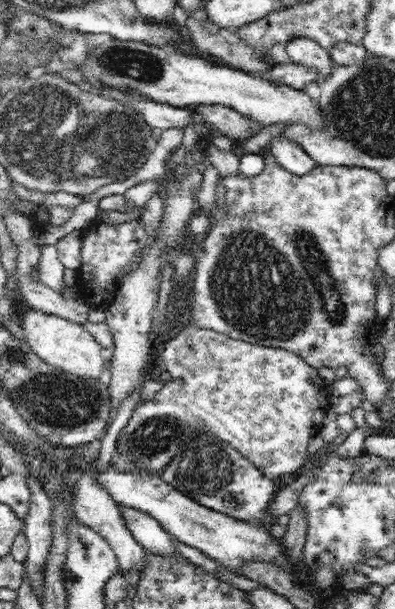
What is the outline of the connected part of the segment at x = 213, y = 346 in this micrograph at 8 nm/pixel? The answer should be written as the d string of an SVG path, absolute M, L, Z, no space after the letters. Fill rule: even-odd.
M190 324L189 327L184 328L178 335L175 335L164 343L160 362L170 372L172 379L168 384L164 384L161 387L161 390L157 392L153 399L142 399L136 404L129 422L125 424L125 428L123 428L119 440L117 440L118 454L127 457L129 461L135 463L137 470L146 472L146 474L156 474L156 476L159 476L177 453L191 449L196 442L196 438L202 437L202 434L205 433L213 433L221 441L231 444L235 450L239 450L239 454L245 456L255 467L259 468L259 471L263 472L264 477L268 477L273 481L279 480L285 474L297 474L306 465L306 457L308 456L307 441L311 440L323 428L323 415L329 410L330 393L329 387L323 382L323 379L317 373L317 369L309 366L295 352L281 348L259 346L242 340L233 340L231 337L215 332L214 330L201 329L195 324Z

